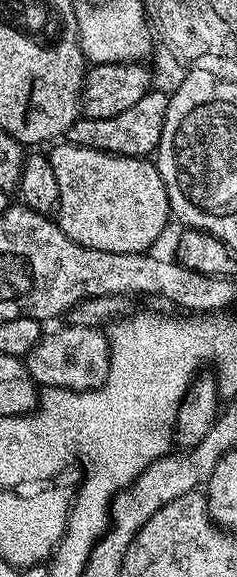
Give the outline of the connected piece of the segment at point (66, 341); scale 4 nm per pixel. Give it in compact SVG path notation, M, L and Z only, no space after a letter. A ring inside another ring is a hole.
M64 324L64 329L44 332L36 345L27 352L25 364L36 386L49 389L75 389L86 393L100 389L109 371L111 351L107 347L107 333L93 326Z

